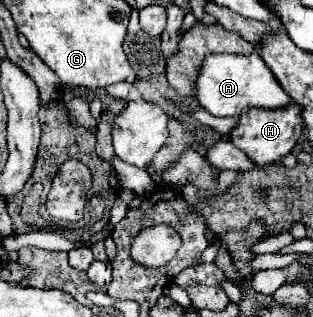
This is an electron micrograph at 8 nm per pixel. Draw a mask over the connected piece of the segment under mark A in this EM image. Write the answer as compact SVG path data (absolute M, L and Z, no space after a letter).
M257 51L251 55L207 55L195 77L195 99L213 117L239 117L245 107L277 109L291 103L291 97L283 91L279 81L275 81L275 75L267 69Z

